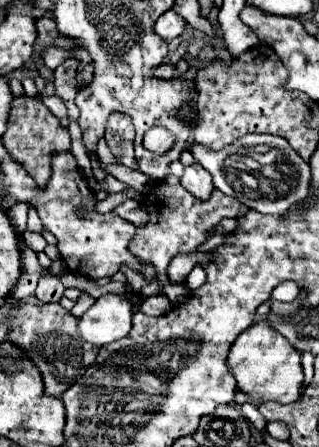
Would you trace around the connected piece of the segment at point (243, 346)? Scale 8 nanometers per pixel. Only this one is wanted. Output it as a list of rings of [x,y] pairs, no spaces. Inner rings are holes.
[[[265,318],[257,324],[253,324],[251,328],[247,328],[245,332],[241,332],[237,336],[237,340],[233,342],[231,346],[231,352],[229,352],[229,358],[227,358],[227,364],[229,364],[229,370],[233,372],[235,380],[237,380],[237,386],[251,394],[255,400],[259,402],[267,402],[267,400],[275,400],[279,404],[289,404],[289,402],[295,402],[299,400],[299,394],[301,394],[301,382],[303,382],[303,368],[301,368],[301,354],[289,344],[289,340],[279,334],[273,326],[271,326],[271,320]]]

